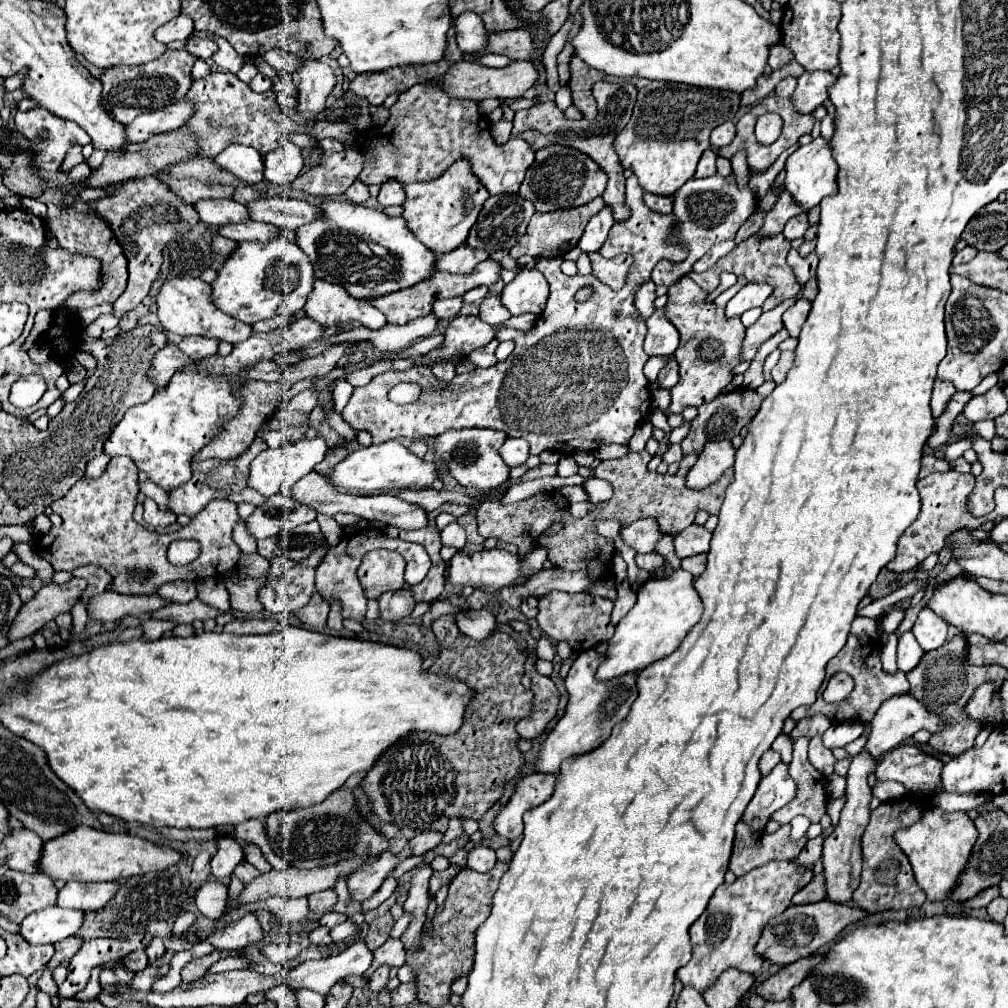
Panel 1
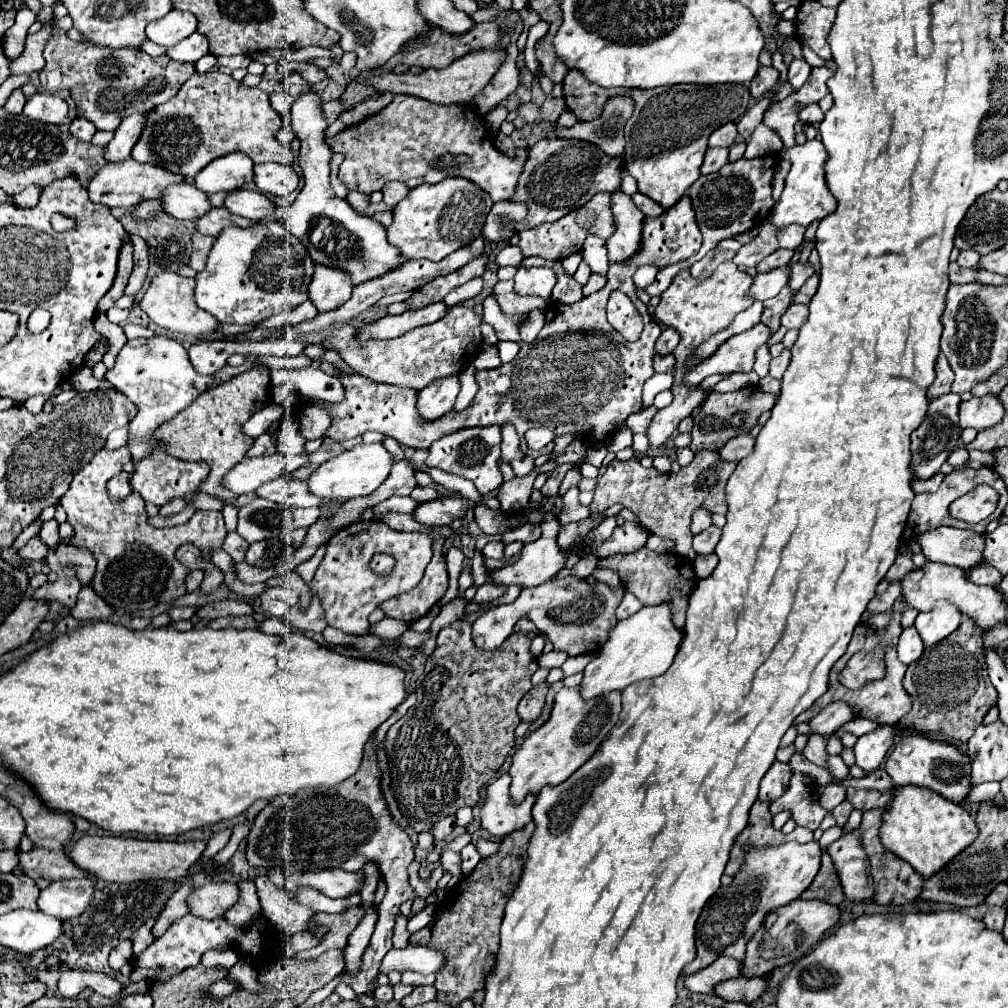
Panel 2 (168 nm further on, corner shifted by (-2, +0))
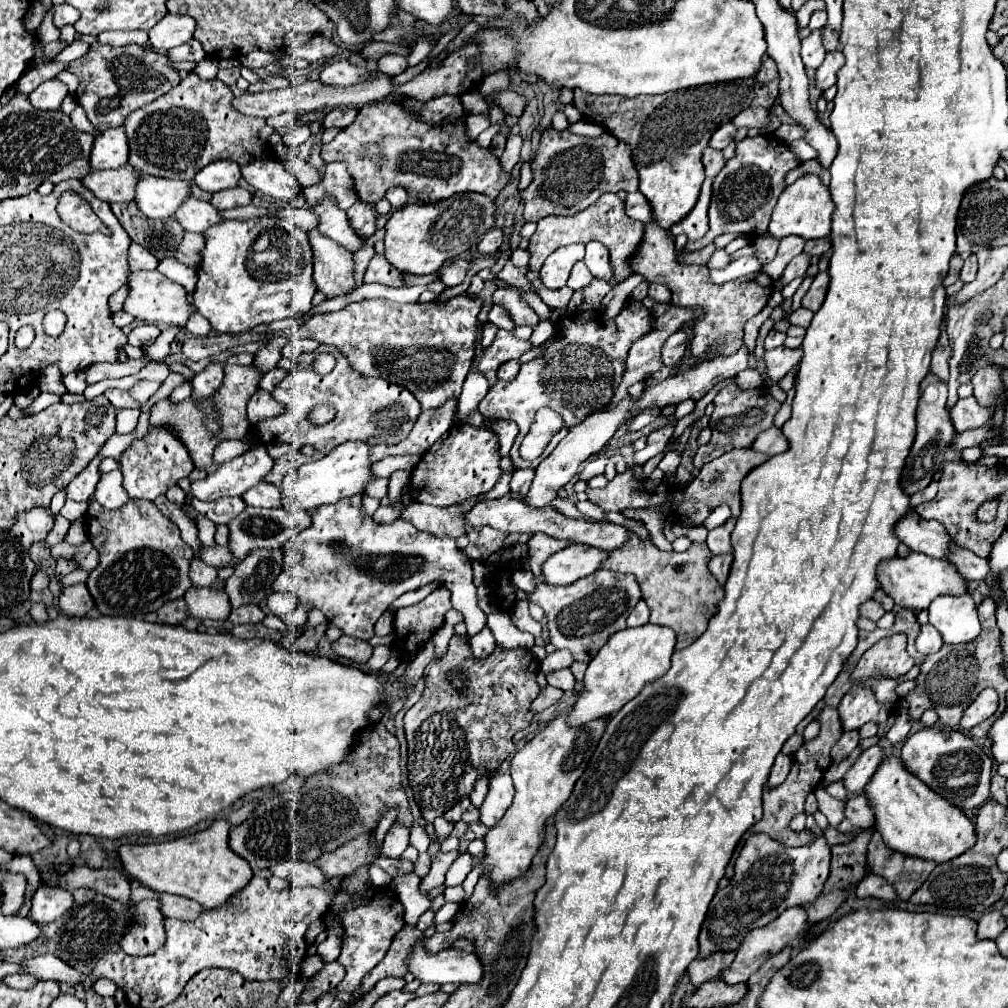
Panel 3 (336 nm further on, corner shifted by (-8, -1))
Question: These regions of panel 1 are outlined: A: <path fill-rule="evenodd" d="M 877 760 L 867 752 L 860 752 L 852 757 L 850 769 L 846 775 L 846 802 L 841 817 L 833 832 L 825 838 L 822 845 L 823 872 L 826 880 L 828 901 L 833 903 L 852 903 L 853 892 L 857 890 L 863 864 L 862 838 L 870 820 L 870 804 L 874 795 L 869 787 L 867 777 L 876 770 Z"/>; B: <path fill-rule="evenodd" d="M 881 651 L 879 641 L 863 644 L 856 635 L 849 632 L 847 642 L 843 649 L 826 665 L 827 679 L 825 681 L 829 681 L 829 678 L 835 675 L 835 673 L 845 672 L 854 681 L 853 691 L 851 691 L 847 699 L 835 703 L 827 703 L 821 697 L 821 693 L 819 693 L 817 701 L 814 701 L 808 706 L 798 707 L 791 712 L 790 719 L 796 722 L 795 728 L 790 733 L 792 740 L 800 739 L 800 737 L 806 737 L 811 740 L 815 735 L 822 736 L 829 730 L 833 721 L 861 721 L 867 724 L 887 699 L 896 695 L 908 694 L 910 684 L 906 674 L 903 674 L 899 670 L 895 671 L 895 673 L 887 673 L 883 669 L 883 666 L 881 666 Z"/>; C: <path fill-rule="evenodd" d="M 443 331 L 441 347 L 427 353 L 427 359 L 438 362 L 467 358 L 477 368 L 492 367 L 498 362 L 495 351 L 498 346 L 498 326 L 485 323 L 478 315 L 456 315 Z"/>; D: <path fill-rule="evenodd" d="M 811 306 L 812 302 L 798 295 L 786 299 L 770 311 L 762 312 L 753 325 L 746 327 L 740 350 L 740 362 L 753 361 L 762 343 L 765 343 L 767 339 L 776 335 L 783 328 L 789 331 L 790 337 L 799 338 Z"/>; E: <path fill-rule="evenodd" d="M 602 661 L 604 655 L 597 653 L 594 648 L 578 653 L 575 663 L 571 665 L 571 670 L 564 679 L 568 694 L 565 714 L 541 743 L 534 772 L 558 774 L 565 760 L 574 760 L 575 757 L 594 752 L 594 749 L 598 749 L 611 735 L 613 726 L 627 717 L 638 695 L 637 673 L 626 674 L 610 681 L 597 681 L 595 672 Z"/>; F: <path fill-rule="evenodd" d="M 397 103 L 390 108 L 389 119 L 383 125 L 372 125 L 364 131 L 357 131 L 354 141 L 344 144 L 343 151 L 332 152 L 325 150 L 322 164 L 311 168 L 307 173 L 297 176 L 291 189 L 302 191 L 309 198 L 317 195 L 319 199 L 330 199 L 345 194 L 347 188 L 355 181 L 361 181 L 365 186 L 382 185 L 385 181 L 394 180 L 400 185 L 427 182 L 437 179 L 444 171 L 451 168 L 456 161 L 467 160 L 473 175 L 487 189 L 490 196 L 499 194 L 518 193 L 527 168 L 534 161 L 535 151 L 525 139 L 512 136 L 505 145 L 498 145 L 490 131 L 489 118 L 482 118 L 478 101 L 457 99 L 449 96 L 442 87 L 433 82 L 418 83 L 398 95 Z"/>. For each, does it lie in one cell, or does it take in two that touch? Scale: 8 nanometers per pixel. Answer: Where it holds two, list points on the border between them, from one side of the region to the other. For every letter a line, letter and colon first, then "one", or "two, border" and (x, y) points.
A: one
B: two, border (832, 721), (825, 714), (817, 713), (801, 718), (796, 722)
C: two, border (495, 338), (492, 338), (483, 346), (474, 349), (465, 357)
D: two, border (797, 297), (782, 313), (781, 321), (783, 327)
E: one
F: two, border (345, 148), (357, 149), (363, 156), (362, 167), (356, 176), (357, 180)

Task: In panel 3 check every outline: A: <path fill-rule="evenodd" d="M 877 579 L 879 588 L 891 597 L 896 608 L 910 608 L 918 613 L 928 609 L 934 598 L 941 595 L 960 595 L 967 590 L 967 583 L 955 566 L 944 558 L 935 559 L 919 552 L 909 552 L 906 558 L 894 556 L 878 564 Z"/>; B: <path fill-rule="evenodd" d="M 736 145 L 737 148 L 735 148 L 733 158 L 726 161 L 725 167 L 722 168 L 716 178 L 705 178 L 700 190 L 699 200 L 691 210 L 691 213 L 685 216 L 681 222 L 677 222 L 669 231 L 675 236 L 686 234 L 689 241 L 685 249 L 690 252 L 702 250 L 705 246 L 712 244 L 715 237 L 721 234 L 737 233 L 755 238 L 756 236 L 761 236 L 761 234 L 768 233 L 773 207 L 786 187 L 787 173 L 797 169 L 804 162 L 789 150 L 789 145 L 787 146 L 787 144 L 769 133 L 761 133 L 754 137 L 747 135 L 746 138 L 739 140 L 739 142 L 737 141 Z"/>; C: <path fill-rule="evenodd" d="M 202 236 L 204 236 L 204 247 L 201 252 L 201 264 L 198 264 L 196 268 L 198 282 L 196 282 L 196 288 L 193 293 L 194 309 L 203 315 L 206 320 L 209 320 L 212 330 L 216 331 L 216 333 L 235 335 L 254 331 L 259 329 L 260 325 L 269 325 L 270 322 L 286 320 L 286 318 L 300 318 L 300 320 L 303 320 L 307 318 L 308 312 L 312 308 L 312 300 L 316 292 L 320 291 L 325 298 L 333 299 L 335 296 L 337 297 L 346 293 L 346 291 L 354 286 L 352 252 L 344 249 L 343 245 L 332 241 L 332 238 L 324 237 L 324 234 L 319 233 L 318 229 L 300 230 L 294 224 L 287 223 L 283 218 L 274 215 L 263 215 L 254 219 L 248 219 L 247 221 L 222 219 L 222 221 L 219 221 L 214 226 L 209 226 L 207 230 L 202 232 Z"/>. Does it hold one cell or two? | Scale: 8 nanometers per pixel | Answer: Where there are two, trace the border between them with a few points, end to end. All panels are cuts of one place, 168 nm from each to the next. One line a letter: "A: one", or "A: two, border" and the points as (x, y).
A: one
B: two, border (714, 179), (712, 181), (711, 197), (707, 211), (708, 230), (700, 237), (689, 241)
C: two, border (306, 231), (312, 256), (312, 278), (318, 290)

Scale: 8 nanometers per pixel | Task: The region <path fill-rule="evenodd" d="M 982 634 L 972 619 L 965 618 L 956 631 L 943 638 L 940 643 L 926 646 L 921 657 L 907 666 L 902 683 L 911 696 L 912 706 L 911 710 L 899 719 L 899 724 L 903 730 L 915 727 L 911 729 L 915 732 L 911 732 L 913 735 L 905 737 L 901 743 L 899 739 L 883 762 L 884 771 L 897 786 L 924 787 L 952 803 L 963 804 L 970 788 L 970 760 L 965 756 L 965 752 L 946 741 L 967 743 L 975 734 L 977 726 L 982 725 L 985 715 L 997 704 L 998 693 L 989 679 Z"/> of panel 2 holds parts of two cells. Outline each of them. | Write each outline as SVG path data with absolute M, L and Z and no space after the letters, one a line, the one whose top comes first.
M965 618L956 631L943 638L940 643L926 646L921 657L907 666L902 683L911 696L912 706L911 710L899 719L903 730L915 727L911 730L928 738L957 743L967 743L973 737L977 726L982 725L983 718L996 706L998 700L997 690L988 675L982 634L972 619Z
M911 732L911 737L897 741L883 762L884 771L897 786L914 785L924 787L945 797L952 803L963 804L970 788L970 760L956 746L946 741L932 739Z

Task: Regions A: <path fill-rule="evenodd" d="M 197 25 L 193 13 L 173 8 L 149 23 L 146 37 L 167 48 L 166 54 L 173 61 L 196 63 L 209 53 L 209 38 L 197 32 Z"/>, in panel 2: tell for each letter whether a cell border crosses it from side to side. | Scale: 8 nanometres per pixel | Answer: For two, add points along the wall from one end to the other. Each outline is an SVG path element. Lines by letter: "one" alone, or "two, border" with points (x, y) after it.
A: two, border (196, 32), (192, 32), (167, 48)

